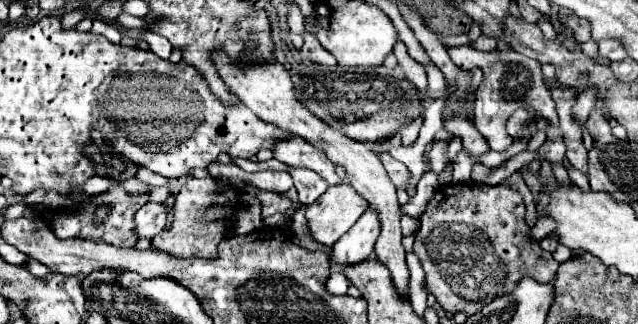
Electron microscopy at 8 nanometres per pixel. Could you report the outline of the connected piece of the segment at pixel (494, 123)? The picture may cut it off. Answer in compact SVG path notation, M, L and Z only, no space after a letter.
M471 45L449 47L447 53L455 65L473 63L473 67L481 67L485 73L485 79L483 79L483 83L475 95L475 125L477 125L479 133L487 139L487 143L493 151L503 153L513 145L513 139L505 133L505 125L507 125L509 117L513 115L513 111L519 107L537 105L539 111L543 111L543 119L547 119L555 127L559 125L555 101L543 83L543 73L541 73L539 61L535 61L531 57L523 57L517 51L481 53L481 51L473 49Z

